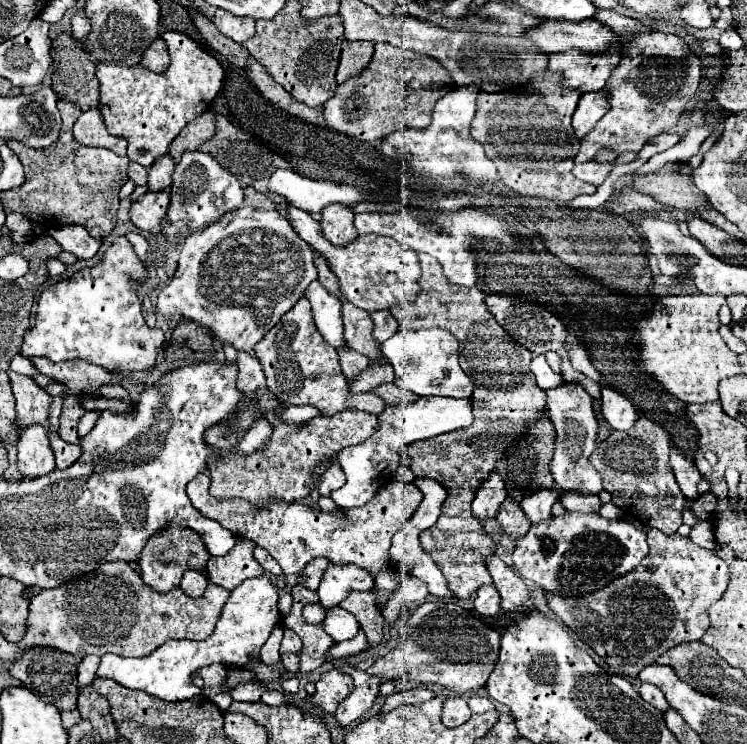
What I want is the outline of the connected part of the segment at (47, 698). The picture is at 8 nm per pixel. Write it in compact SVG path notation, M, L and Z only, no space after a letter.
M28 650L12 666L10 674L18 678L28 690L32 690L42 702L58 706L58 710L76 710L78 682L76 682L76 660L72 654L60 650Z

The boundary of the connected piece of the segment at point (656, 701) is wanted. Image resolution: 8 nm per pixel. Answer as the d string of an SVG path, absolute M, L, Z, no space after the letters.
M644 682L644 684L640 684L638 692L640 692L640 696L642 696L648 704L652 704L654 708L658 708L660 712L666 712L666 710L670 708L668 702L666 702L666 698L664 698L664 692L660 692L656 686Z

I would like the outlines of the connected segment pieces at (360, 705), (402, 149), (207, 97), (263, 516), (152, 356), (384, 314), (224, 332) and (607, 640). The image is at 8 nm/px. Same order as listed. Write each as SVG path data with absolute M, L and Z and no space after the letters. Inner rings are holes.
M344 662L342 666L338 666L338 670L352 676L352 680L356 682L356 690L344 702L340 702L340 706L334 714L338 726L346 728L350 724L356 724L358 720L362 720L364 714L372 708L372 704L378 696L380 682L376 682L376 678L372 678L370 674L366 674L364 670L360 670L356 664L350 664L350 662Z
M462 86L448 92L436 102L432 124L428 128L402 128L384 136L378 148L380 156L389 159L401 158L402 162L410 164L416 178L434 182L438 188L450 188L450 192L468 186L468 182L498 182L494 162L486 156L484 148L470 136L478 92L478 86Z
M164 32L162 38L168 44L172 60L166 74L154 74L141 64L124 68L100 62L96 64L100 80L100 112L104 116L106 130L112 136L126 138L128 158L144 168L150 168L156 158L168 152L170 142L190 120L208 110L224 80L220 62L204 52L196 42L180 32ZM140 150L148 150L148 154L140 154Z
M200 474L188 484L188 496L192 504L202 510L204 516L218 520L224 528L228 528L234 536L250 538L260 548L268 550L284 574L300 572L314 558L328 558L334 564L354 564L362 570L368 570L372 576L386 570L390 566L390 540L392 536L412 518L418 504L422 502L422 494L414 484L406 482L388 482L382 486L376 496L360 506L360 508L338 508L330 512L314 510L306 504L286 504L286 502L270 502L266 508L258 510L250 502L240 498L234 500L216 500L208 494L210 478L208 474Z
M126 236L116 238L106 250L104 258L88 268L74 272L66 280L58 280L50 284L40 300L36 310L36 324L24 334L24 344L20 356L34 358L44 356L52 362L64 360L86 360L90 364L102 366L110 372L134 372L134 370L150 370L158 364L160 354L170 344L166 334L160 328L148 328L142 316L142 302L138 298L138 290L146 280L146 268L134 252L134 246Z
M376 310L370 314L370 318L374 322L372 336L376 338L378 344L386 342L390 336L394 336L398 332L398 320L394 318L394 314L390 310Z
M244 206L226 214L216 226L208 226L208 230L186 238L174 278L158 294L154 310L166 320L174 318L174 314L192 320L208 328L222 346L232 346L256 356L256 342L260 342L260 338L276 326L280 316L304 294L312 302L314 322L324 340L336 350L344 350L348 344L338 314L338 298L334 298L316 276L312 248L294 232L280 212Z
M650 528L648 542L650 554L644 558L644 562L636 570L632 570L632 574L626 574L624 578L612 582L612 586L598 590L596 594L586 594L572 600L560 598L556 594L546 596L550 610L572 632L576 632L580 640L586 642L610 666L614 674L630 678L636 678L642 668L654 664L656 658L672 646L682 642L696 642L704 636L710 624L708 608L724 594L730 576L730 570L722 558L718 558L712 550L696 546L690 538L684 538L680 534L668 536L656 528Z

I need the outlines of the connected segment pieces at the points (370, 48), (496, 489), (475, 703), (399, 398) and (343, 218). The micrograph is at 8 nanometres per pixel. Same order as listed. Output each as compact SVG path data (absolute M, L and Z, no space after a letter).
M342 42L342 54L340 54L340 64L336 72L336 82L342 84L348 78L358 76L370 62L374 54L374 42Z
M492 472L476 492L476 498L472 502L472 514L478 518L480 524L486 524L488 520L494 520L498 516L504 498L506 498L504 482L496 472Z
M472 696L472 698L468 698L468 706L472 712L486 712L486 710L494 710L494 700Z
M386 382L386 384L380 384L372 390L374 394L378 394L386 406L396 406L396 404L408 404L416 401L419 396L412 394L412 392L400 390L400 386L396 386L394 382Z
M332 204L322 210L322 230L326 240L330 240L336 246L346 246L358 238L358 232L354 228L354 214L350 206L344 204Z

